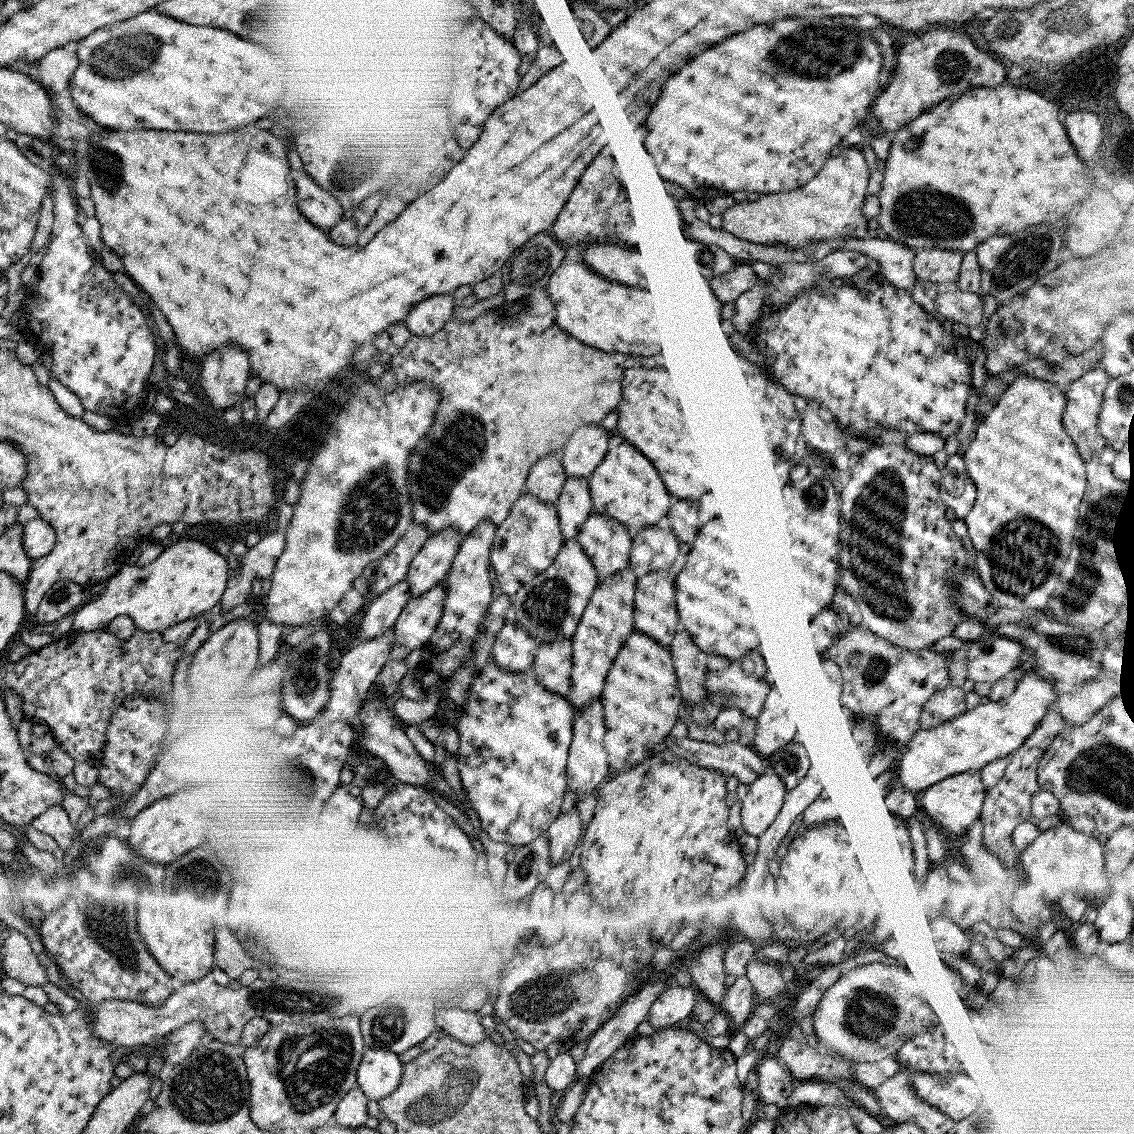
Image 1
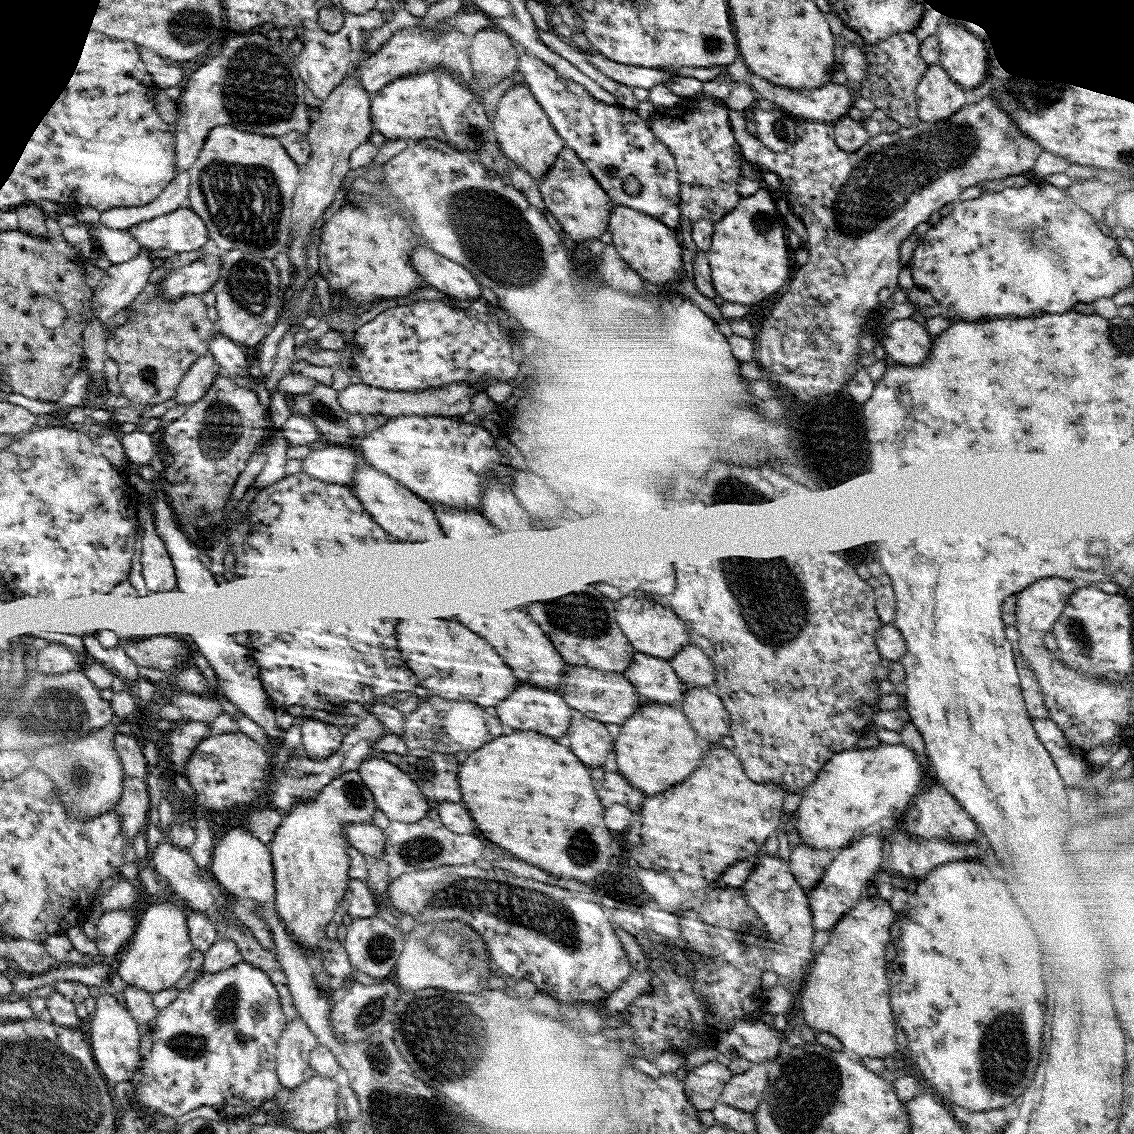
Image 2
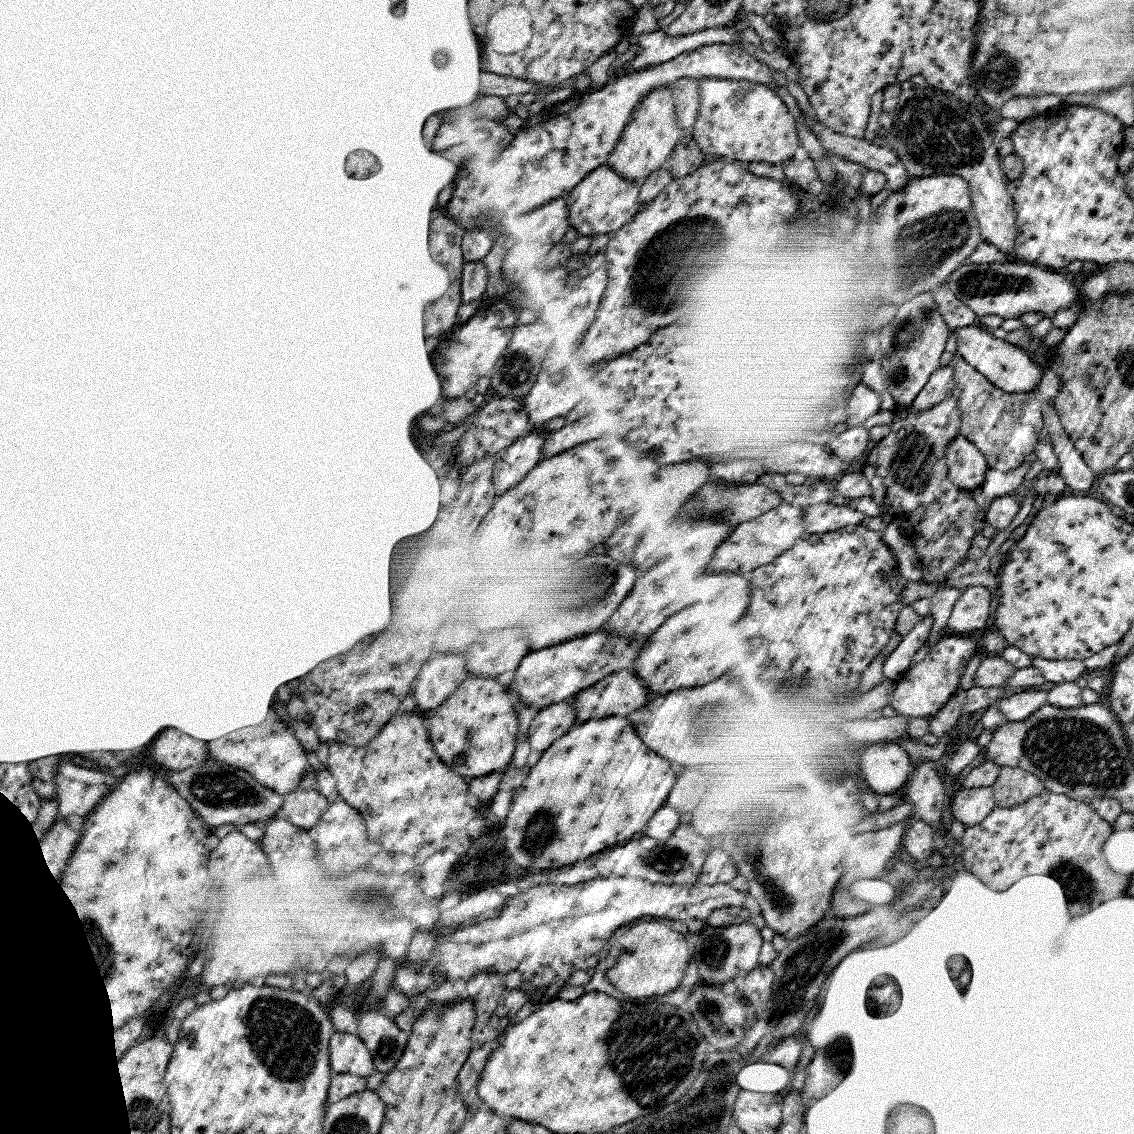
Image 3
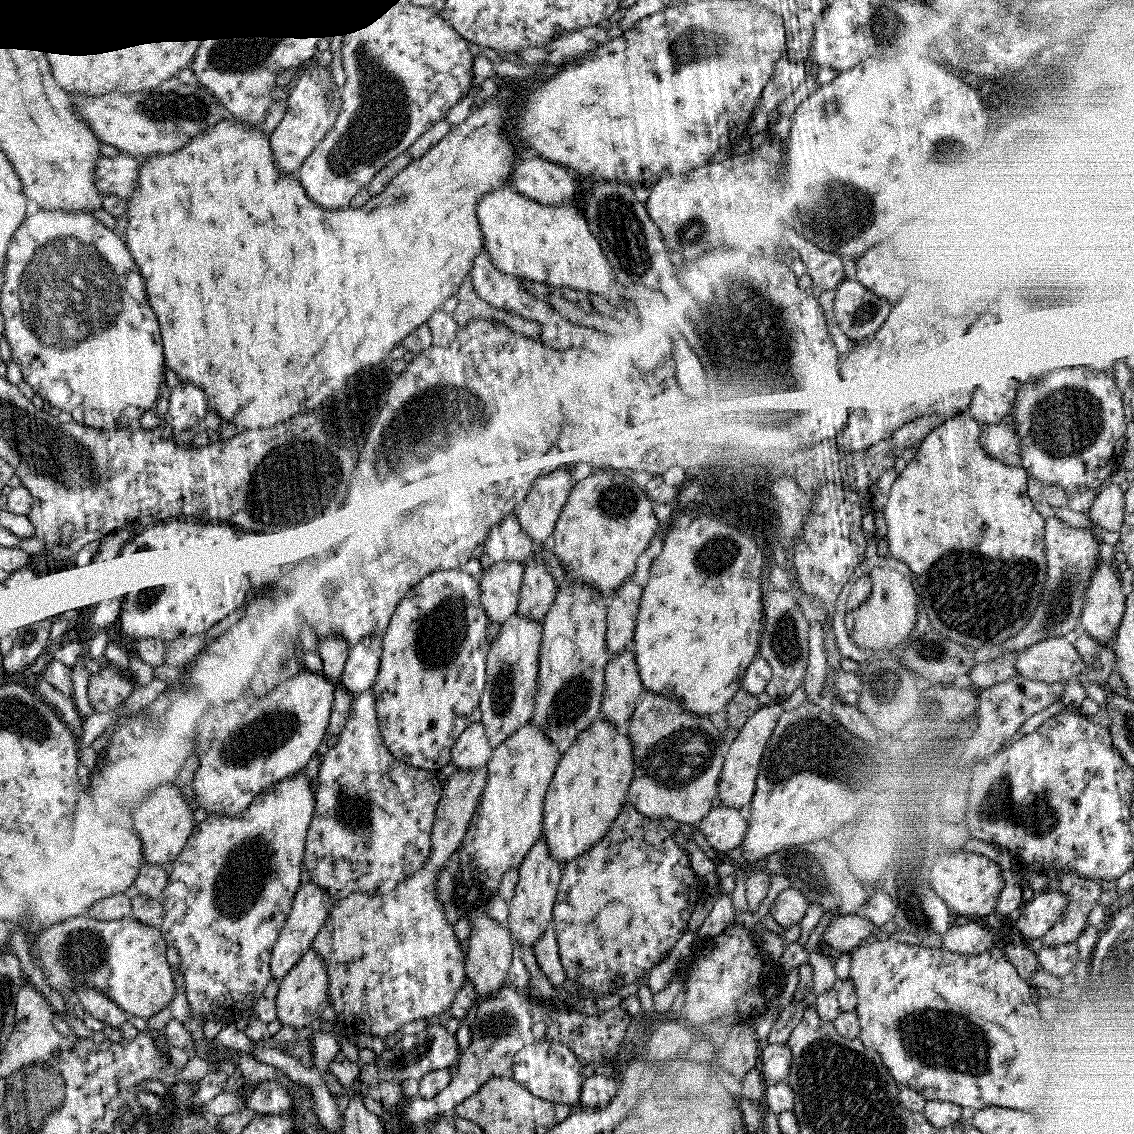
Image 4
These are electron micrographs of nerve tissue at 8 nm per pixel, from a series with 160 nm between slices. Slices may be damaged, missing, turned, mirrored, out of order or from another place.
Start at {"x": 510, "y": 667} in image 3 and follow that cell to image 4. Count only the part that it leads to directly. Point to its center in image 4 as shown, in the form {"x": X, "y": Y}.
{"x": 539, "y": 588}

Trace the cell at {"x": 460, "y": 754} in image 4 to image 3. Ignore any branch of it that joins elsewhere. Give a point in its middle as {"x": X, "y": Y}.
{"x": 622, "y": 545}

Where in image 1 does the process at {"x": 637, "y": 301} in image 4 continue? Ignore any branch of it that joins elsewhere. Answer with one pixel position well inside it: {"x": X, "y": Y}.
{"x": 727, "y": 287}

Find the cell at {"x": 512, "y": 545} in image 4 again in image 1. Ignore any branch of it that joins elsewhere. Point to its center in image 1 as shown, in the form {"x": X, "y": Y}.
{"x": 547, "y": 478}

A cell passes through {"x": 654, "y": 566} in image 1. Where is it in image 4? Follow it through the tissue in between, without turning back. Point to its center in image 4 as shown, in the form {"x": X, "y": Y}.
{"x": 619, "y": 616}

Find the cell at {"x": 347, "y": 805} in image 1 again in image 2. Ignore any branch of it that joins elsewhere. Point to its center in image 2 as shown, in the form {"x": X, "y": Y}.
{"x": 447, "y": 277}

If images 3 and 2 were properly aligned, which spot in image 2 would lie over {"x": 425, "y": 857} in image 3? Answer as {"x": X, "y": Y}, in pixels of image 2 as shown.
{"x": 685, "y": 879}

